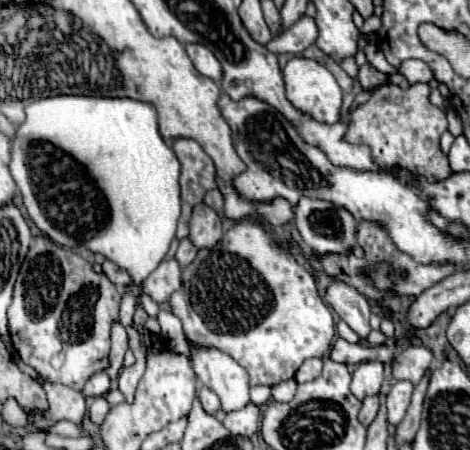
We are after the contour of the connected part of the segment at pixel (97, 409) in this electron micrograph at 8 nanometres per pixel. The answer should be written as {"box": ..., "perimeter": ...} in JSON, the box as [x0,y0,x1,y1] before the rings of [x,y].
{"box":[89,396,111,424],"perimeter":[[[105,396],[91,400],[91,402],[89,402],[89,416],[91,416],[91,420],[93,420],[95,424],[101,424],[101,422],[105,420],[109,408],[111,408],[111,404],[107,402]]]}

